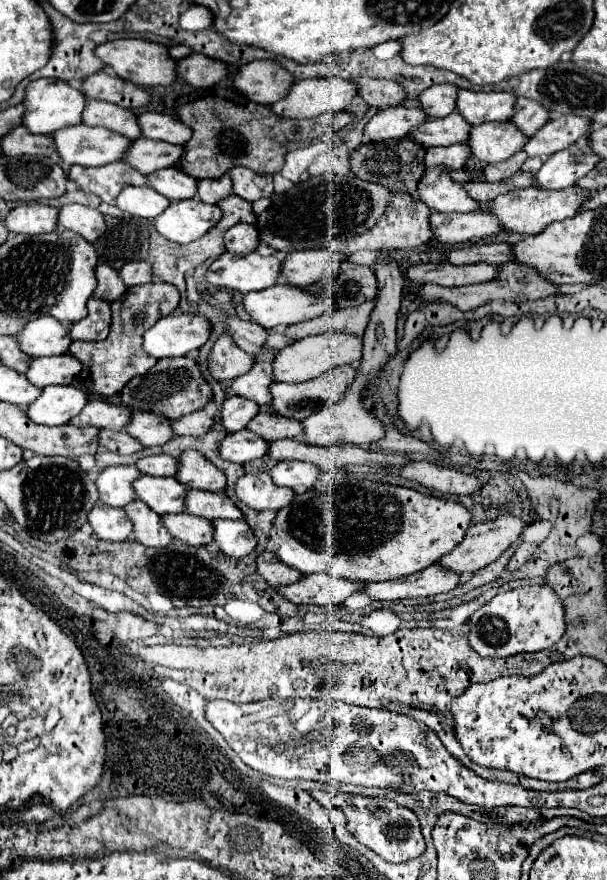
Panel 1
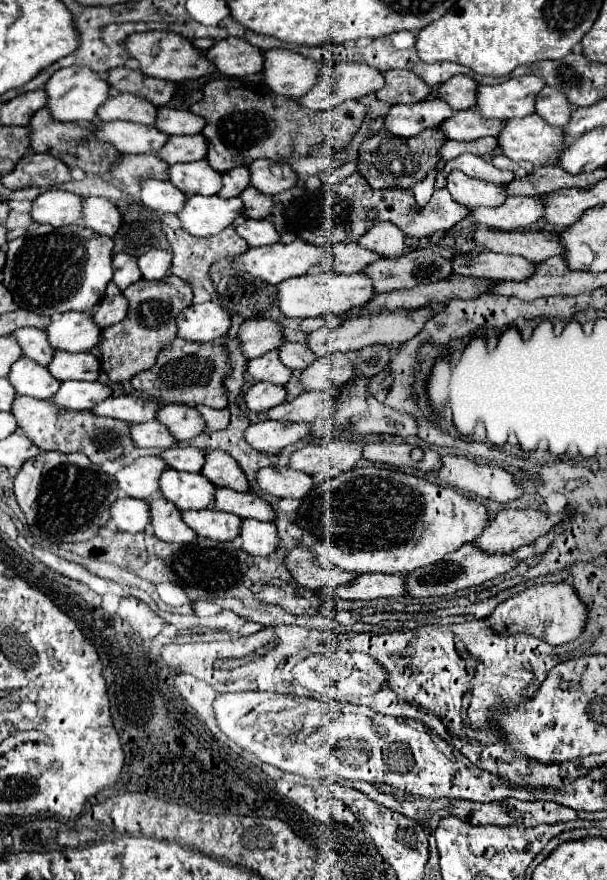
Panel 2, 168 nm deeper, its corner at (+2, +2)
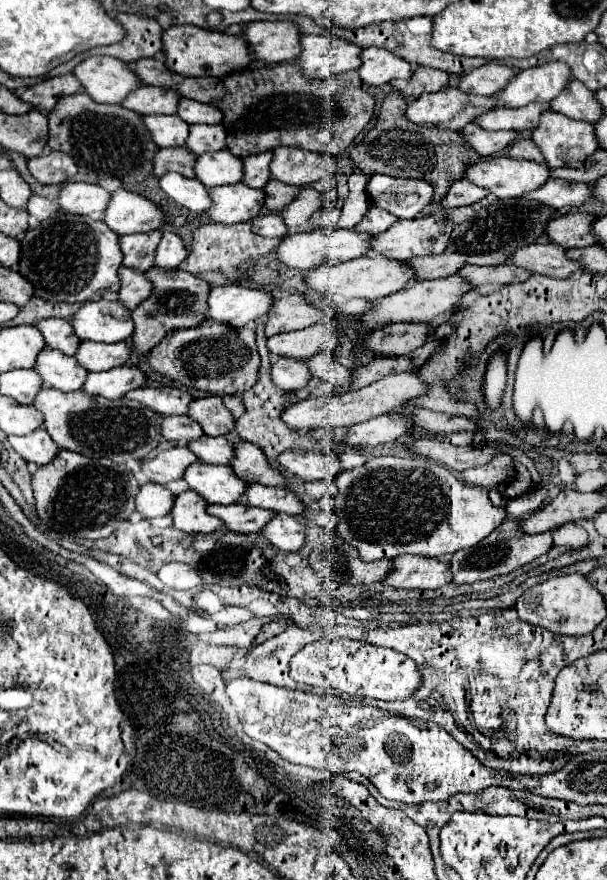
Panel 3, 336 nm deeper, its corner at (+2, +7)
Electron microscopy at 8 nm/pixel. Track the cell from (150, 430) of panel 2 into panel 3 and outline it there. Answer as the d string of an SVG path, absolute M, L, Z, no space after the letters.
M166 416L160 422L160 430L164 440L186 444L190 440L198 440L202 436L200 426L188 416Z

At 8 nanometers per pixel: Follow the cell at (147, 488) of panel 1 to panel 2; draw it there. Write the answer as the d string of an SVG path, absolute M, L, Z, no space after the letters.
M168 469L162 473L160 489L168 501L182 511L208 509L214 503L216 485L210 479L202 479L200 473L186 473Z

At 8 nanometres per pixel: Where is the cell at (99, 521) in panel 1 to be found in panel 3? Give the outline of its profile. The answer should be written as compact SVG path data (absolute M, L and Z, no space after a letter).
M142 484L136 494L136 512L140 512L144 518L154 516L166 516L172 508L174 494L158 484Z

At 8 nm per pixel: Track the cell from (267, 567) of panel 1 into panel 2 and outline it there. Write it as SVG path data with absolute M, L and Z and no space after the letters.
M296 547L286 557L286 567L290 569L292 577L298 581L298 585L306 589L336 589L340 585L346 585L358 577L358 573L342 571L334 565L318 565L314 555L306 551L304 547Z

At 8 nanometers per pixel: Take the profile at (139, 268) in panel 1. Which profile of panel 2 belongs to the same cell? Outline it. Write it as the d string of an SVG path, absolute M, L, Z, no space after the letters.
M150 249L146 255L142 255L138 259L138 265L140 265L144 279L158 281L172 267L172 253L164 251L164 249Z

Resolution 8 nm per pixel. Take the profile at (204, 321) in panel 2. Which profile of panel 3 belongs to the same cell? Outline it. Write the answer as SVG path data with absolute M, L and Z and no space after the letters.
M220 286L210 290L206 320L222 322L228 326L246 326L266 314L272 304L272 296L262 290L250 290L246 286Z

